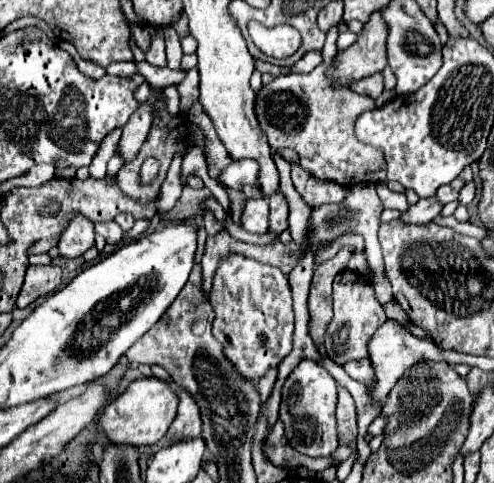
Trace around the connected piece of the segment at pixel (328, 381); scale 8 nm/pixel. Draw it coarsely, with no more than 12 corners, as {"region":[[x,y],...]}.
{"region":[[302,360],[282,388],[286,440],[304,456],[338,448],[336,380]]}

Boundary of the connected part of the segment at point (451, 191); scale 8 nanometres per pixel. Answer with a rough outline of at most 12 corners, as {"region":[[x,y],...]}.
{"region":[[462,178],[440,186],[436,196],[442,204],[458,198],[466,184]]}

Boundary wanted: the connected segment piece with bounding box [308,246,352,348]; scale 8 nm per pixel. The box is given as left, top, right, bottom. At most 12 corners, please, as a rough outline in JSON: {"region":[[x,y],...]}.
{"region":[[342,246],[314,270],[308,332],[316,348],[332,320],[332,280],[348,266],[352,248]]}

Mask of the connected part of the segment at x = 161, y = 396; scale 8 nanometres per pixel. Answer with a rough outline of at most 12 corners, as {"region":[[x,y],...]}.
{"region":[[138,378],[98,426],[114,444],[152,446],[176,418],[178,396]]}

